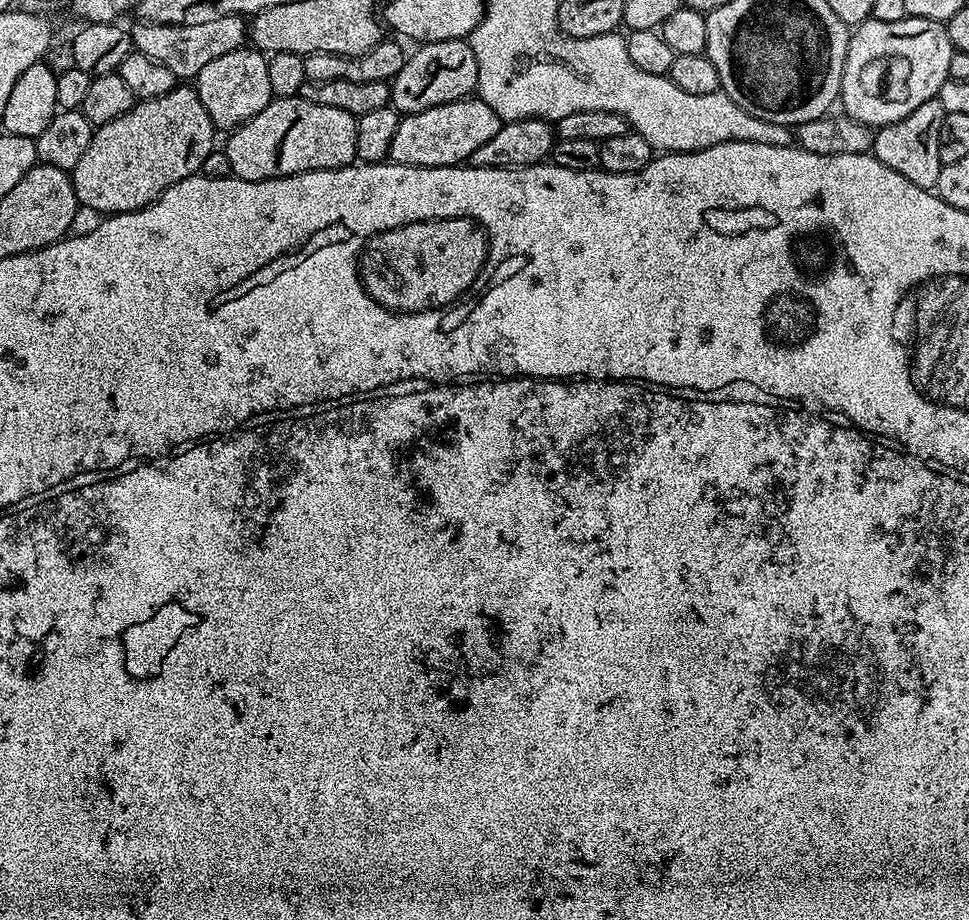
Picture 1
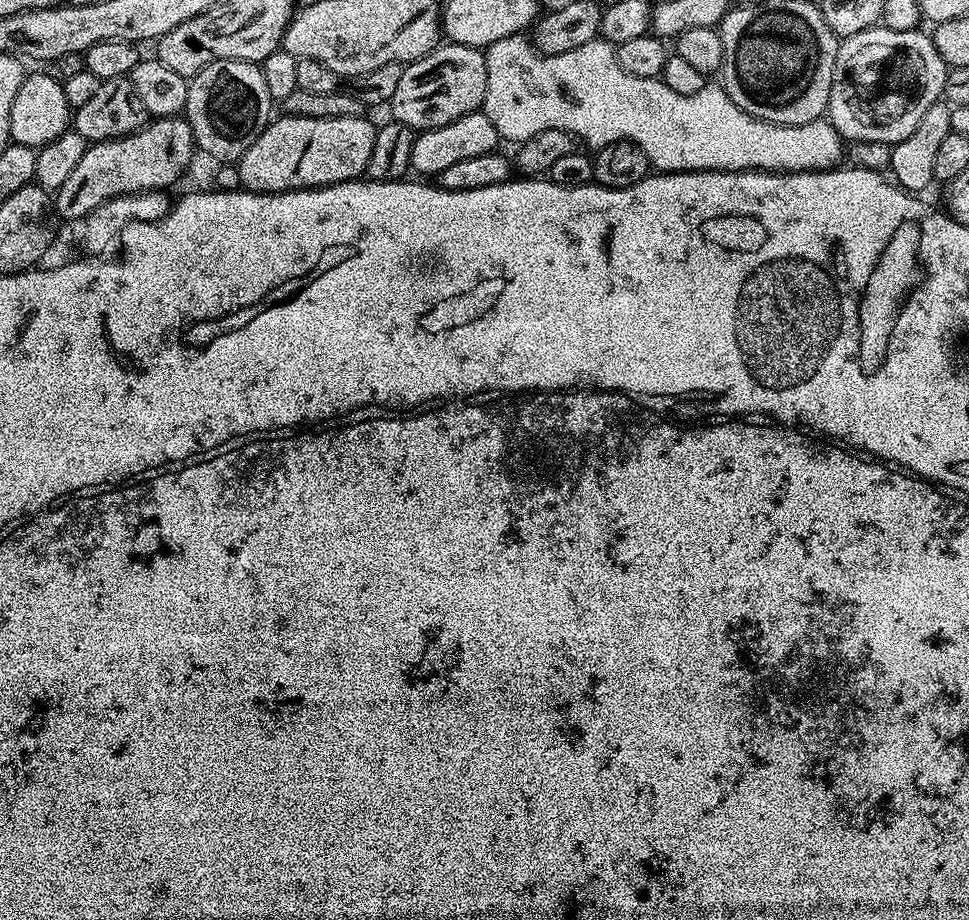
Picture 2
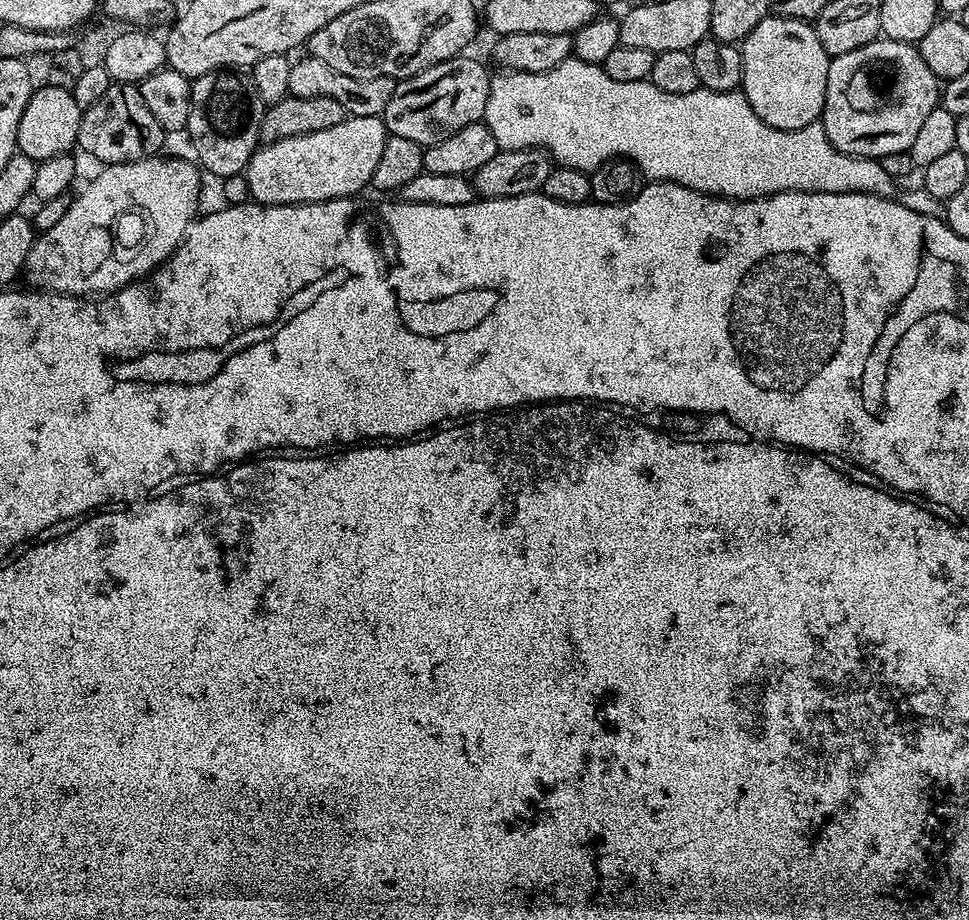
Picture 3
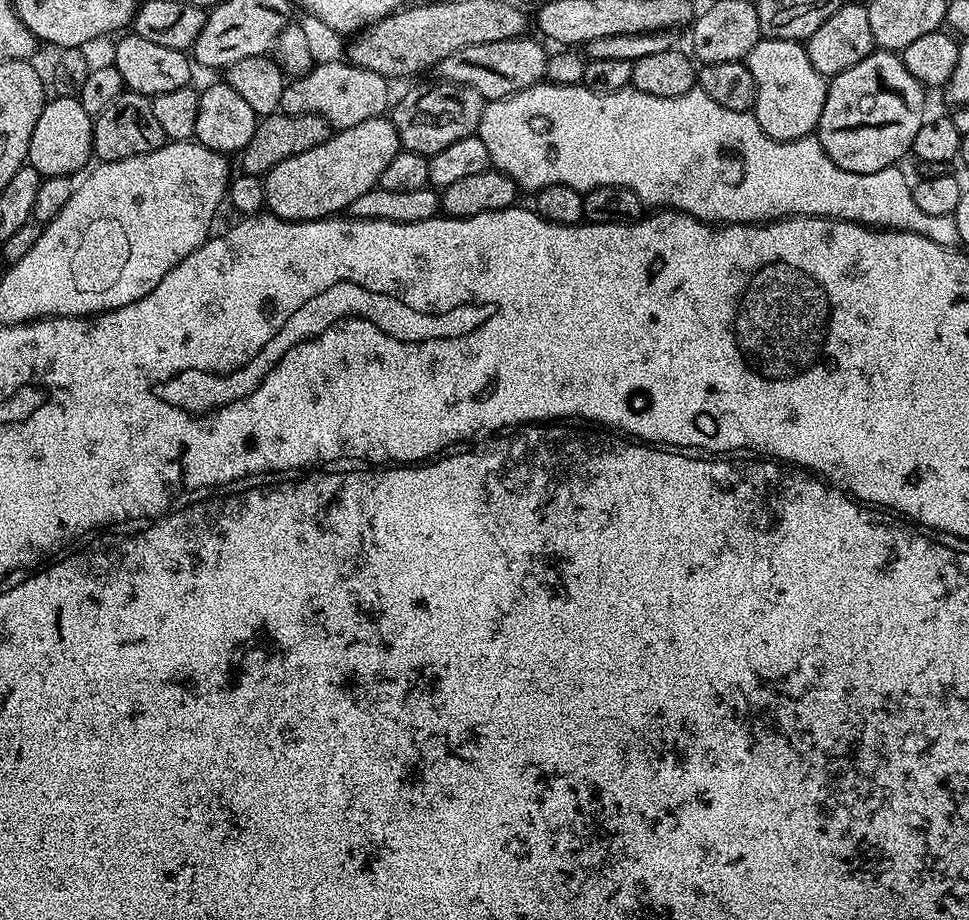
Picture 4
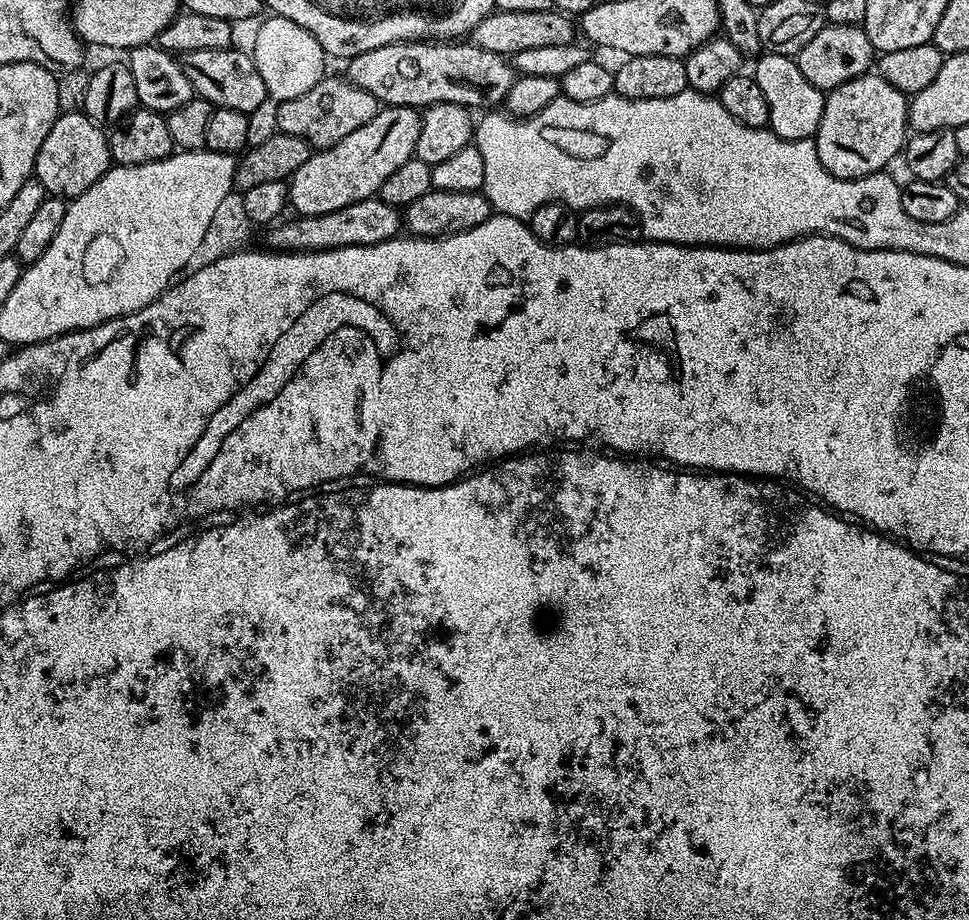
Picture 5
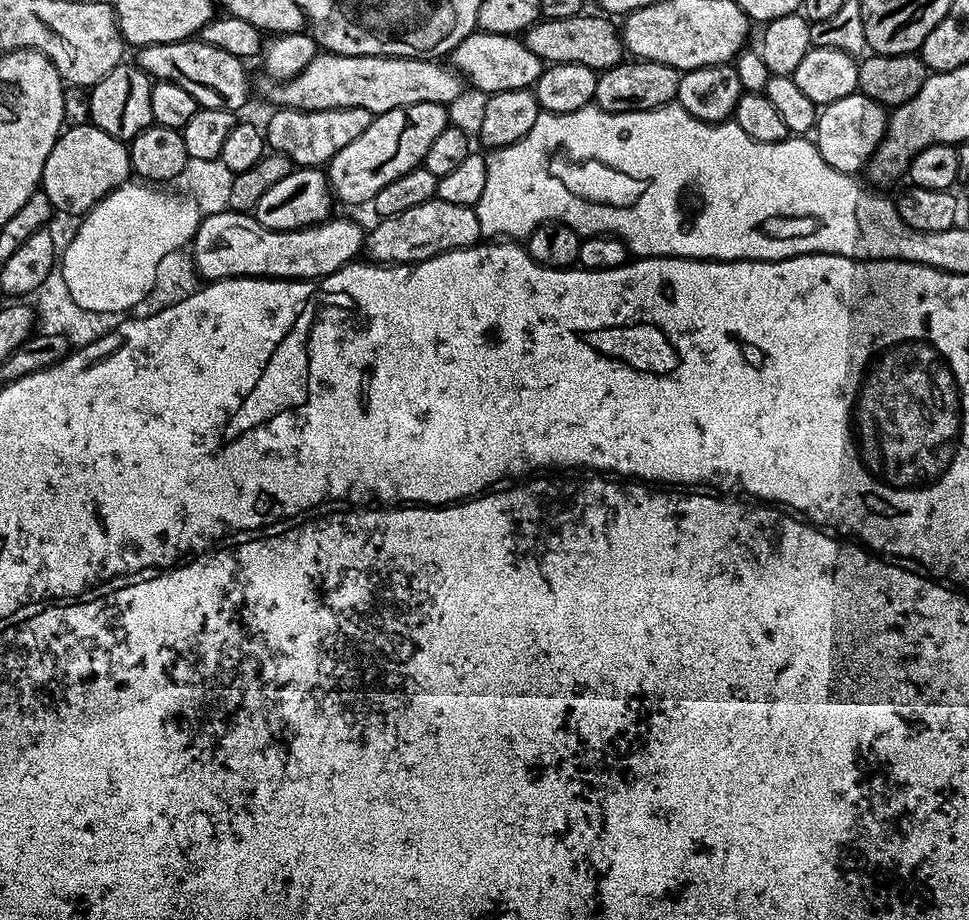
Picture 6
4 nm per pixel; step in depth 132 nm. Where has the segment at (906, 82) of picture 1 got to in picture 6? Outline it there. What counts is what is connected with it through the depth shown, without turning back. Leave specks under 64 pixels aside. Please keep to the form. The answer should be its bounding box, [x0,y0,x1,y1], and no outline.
[814,90,889,174]

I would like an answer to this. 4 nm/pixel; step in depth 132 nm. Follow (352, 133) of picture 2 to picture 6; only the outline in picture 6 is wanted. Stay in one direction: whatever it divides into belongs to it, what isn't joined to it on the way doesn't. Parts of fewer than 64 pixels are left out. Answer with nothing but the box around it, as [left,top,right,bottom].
[326,102,449,205]

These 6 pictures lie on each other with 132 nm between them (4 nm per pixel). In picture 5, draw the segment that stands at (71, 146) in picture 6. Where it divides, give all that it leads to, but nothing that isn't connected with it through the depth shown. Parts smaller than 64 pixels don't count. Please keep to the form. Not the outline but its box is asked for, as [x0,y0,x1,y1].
[34,111,114,198]

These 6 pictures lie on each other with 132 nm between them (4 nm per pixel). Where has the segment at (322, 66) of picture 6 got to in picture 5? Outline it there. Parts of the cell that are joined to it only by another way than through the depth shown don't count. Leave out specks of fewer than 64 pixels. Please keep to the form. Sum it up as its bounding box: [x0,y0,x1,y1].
[347,42,517,110]

